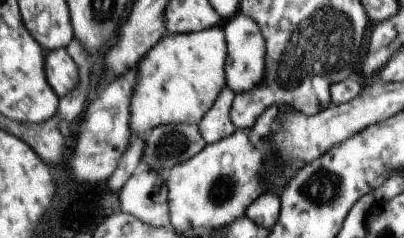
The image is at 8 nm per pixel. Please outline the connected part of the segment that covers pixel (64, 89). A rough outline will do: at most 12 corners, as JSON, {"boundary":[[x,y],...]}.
{"boundary":[[65,48],[44,53],[44,76],[58,98],[78,84]]}

